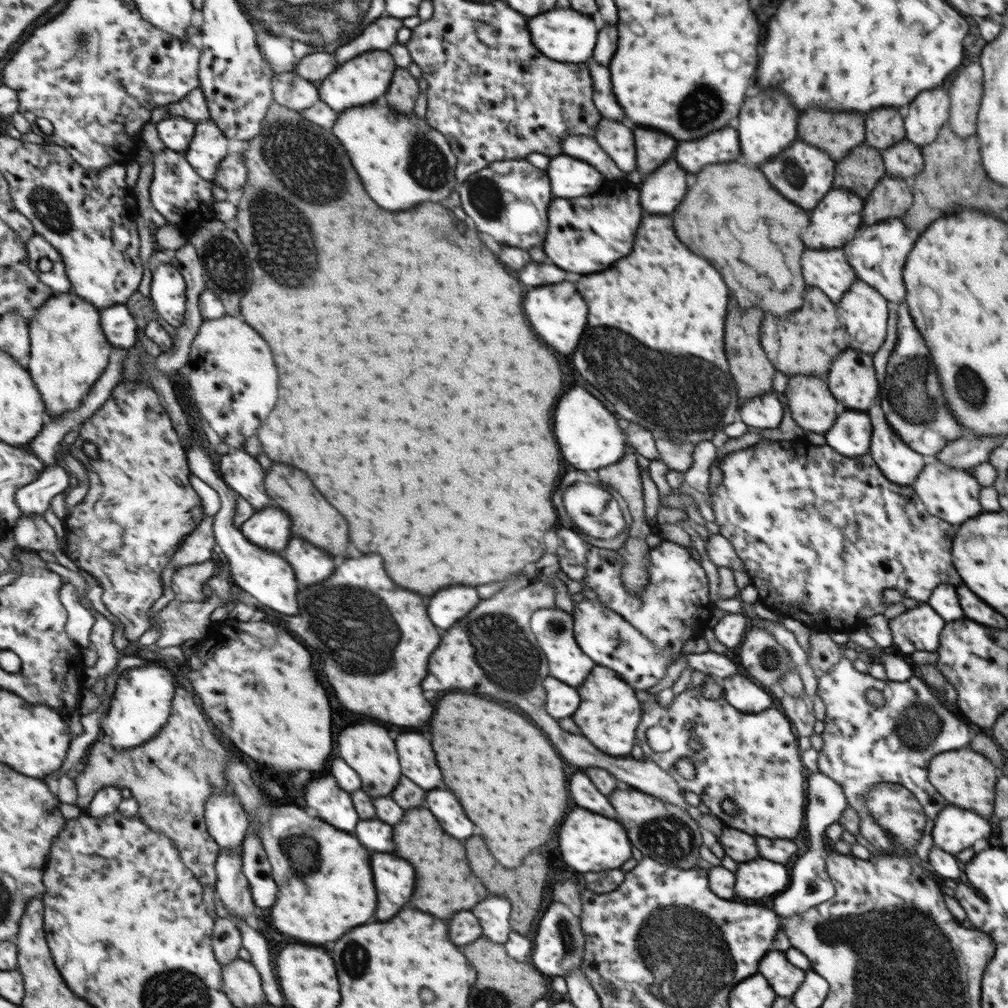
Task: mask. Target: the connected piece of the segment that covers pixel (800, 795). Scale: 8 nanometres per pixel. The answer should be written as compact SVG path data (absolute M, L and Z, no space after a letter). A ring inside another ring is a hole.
M694 687L690 691L683 691L675 697L668 707L661 707L657 699L649 700L649 694L643 693L642 703L646 703L644 708L643 722L640 723L640 750L643 758L654 762L660 769L670 774L671 778L678 784L682 791L692 792L700 796L700 800L710 810L711 814L722 821L725 827L742 830L752 836L766 836L766 838L796 838L802 830L802 820L804 820L804 802L806 802L806 770L800 762L800 752L798 752L798 740L792 734L791 720L788 720L782 712L776 710L776 704L762 712L743 713L734 708L724 696L716 700L708 700L699 687ZM686 722L694 722L694 727L688 729ZM652 726L664 726L672 737L672 750L660 754L648 748L646 742L646 730ZM691 738L697 738L702 748L694 752L688 743ZM680 760L690 760L696 768L696 777L686 780L676 769L676 762ZM723 800L733 800L738 812L736 816L730 816L722 810Z

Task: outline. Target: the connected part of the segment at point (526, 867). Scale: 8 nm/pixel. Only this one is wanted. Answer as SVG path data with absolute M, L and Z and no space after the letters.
M480 836L466 840L466 844L468 844L468 860L472 860L472 868L476 868L476 876L480 876L480 880L484 880L488 884L490 892L511 901L511 928L521 935L525 935L532 928L532 922L536 920L536 914L538 914L540 902L542 902L544 884L548 878L548 866L544 862L544 858L540 854L532 854L532 856L528 856L528 860L524 860L524 864L520 864L520 868L504 868L492 858L492 854L488 852L488 848Z

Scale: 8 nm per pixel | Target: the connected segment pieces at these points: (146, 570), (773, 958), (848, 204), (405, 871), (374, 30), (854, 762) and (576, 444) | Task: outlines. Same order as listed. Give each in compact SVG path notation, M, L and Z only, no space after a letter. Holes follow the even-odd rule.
M124 381L114 391L112 399L85 422L76 442L71 445L71 452L86 465L92 490L64 519L68 540L64 551L80 568L100 580L104 588L103 603L120 621L125 622L127 628L124 634L128 640L140 640L152 628L150 612L167 590L162 574L169 568L174 554L182 548L180 542L186 542L186 538L207 517L204 501L190 482L192 472L188 452L176 430L177 425L154 385ZM86 442L97 446L98 459L86 455Z
M775 948L767 952L760 964L759 973L767 977L780 997L793 998L793 994L805 979L805 970L792 965L782 951Z
M843 188L827 193L824 204L812 210L812 228L804 232L808 248L844 248L862 224L862 200L858 194Z
M378 852L376 860L376 892L378 892L378 920L390 920L412 896L416 874L410 862Z
M383 15L372 21L362 30L359 37L350 44L345 44L342 48L336 49L334 54L338 57L340 66L354 60L364 52L374 50L387 51L397 42L396 34L403 27L402 19L397 19Z
M847 658L840 659L840 662L832 670L818 677L817 694L826 705L826 714L823 720L824 731L821 733L824 746L819 752L818 771L842 787L849 807L854 809L858 813L858 817L860 817L859 833L870 844L873 844L880 853L886 854L886 852L890 852L894 848L890 836L882 830L882 826L876 821L876 818L872 817L872 812L868 809L867 793L876 784L884 784L886 782L900 784L918 799L923 808L926 816L926 825L924 826L922 838L920 842L917 842L914 851L919 852L920 860L929 861L932 837L934 836L932 826L935 826L934 820L939 816L940 810L946 806L946 800L928 782L928 764L940 752L960 750L960 748L968 746L968 742L970 742L970 728L968 728L968 724L962 720L960 714L954 714L950 708L946 708L938 700L934 690L928 688L926 681L916 678L916 672L904 682L875 679L868 673L862 673L854 669L852 661ZM874 688L881 692L884 697L882 706L874 706L866 700L866 692L874 690Z
M580 386L568 390L564 400L560 400L560 408L556 408L556 436L560 436L564 456L568 456L568 462L578 470L598 471L621 462L627 454L627 447L630 447L628 436L620 430L614 414Z

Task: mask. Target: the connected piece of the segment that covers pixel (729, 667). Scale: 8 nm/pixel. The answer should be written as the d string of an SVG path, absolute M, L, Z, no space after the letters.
M707 651L685 655L686 660L688 660L688 668L703 672L706 676L716 676L716 678L726 679L740 673L738 666L724 654Z

